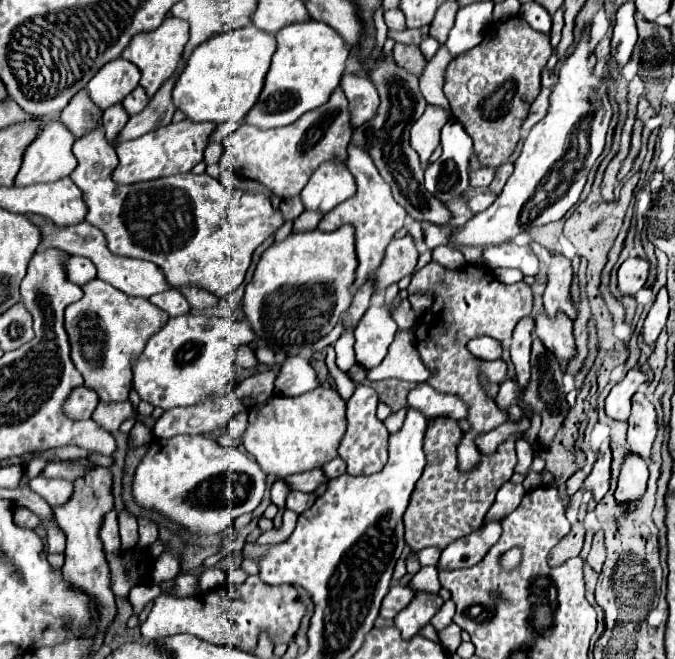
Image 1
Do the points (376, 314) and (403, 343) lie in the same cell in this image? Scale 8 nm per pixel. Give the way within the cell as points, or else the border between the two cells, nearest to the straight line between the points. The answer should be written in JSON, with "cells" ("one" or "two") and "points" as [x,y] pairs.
{"cells":"two","points":[[367,371],[379,366],[384,361],[384,358],[388,355],[390,344],[394,341],[397,331],[399,331]]}

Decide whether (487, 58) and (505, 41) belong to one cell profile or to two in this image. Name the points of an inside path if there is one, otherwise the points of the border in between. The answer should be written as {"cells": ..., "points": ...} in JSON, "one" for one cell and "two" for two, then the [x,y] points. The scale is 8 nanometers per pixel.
{"cells":"one","points":[[493,47]]}

